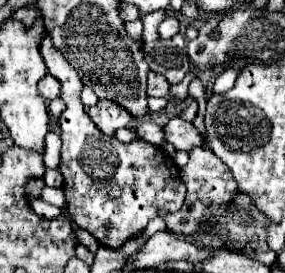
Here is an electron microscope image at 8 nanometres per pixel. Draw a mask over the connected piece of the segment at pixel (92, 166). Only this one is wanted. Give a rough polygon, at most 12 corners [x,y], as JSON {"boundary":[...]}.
{"boundary":[[42,40],[62,84],[68,214],[122,248],[186,186],[166,150],[106,138],[82,80]]}

